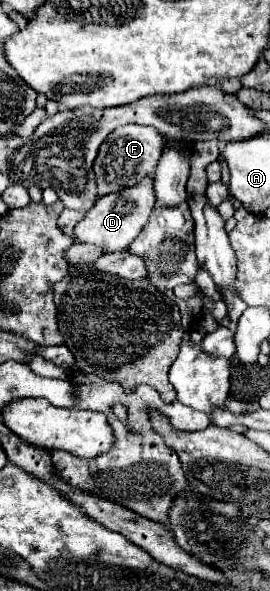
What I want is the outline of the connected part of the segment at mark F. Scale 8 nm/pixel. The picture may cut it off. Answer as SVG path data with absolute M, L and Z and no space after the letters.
M128 124L128 126L116 128L102 142L98 156L94 160L98 196L106 196L110 192L120 192L124 188L140 184L142 178L152 178L156 172L156 164L158 164L158 160L164 154L168 144L170 144L170 140L164 138L156 128L150 128L150 126Z

